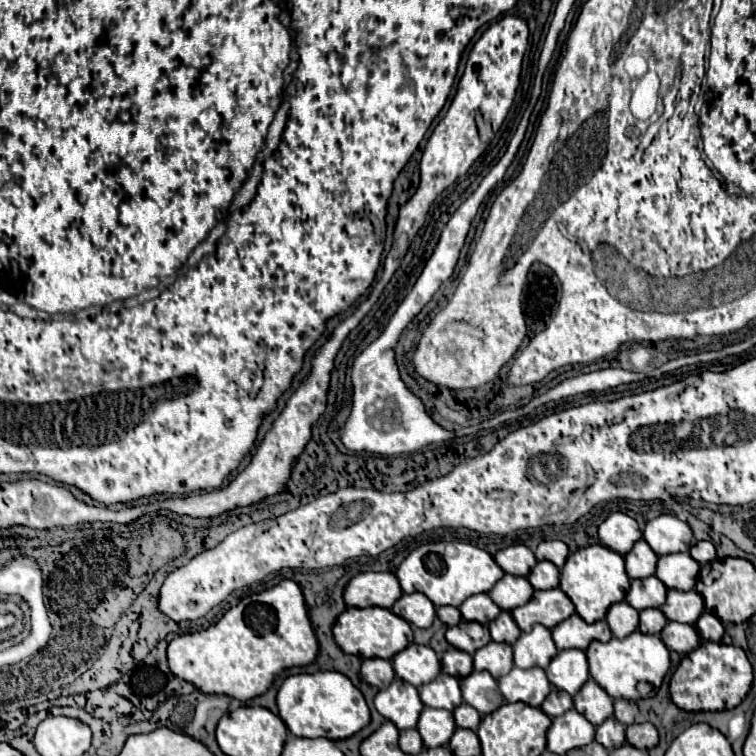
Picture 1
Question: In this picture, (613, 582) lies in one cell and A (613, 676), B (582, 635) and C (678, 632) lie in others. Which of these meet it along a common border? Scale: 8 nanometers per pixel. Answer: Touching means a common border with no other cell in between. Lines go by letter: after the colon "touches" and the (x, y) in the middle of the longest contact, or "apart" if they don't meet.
A: apart
B: touches (585, 619)
C: apart

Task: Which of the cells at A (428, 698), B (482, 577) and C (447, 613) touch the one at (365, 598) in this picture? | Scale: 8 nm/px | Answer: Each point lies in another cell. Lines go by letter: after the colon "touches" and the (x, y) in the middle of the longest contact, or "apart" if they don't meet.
A: apart
B: touches (398, 582)
C: apart

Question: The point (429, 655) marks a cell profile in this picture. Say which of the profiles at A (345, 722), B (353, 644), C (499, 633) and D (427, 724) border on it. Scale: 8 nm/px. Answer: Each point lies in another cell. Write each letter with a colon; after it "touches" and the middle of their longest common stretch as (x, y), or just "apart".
A: apart
B: touches (402, 649)
C: apart
D: apart

